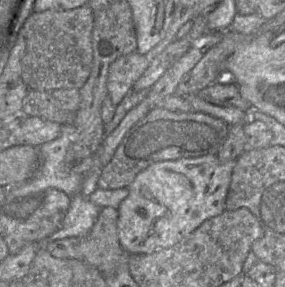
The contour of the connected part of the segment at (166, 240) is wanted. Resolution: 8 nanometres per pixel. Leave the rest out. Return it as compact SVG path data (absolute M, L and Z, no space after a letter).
M216 155L181 158L156 162L141 171L129 186L128 196L118 207L118 238L123 250L130 254L150 254L172 247L206 220L226 211L226 198L236 161L221 162Z

